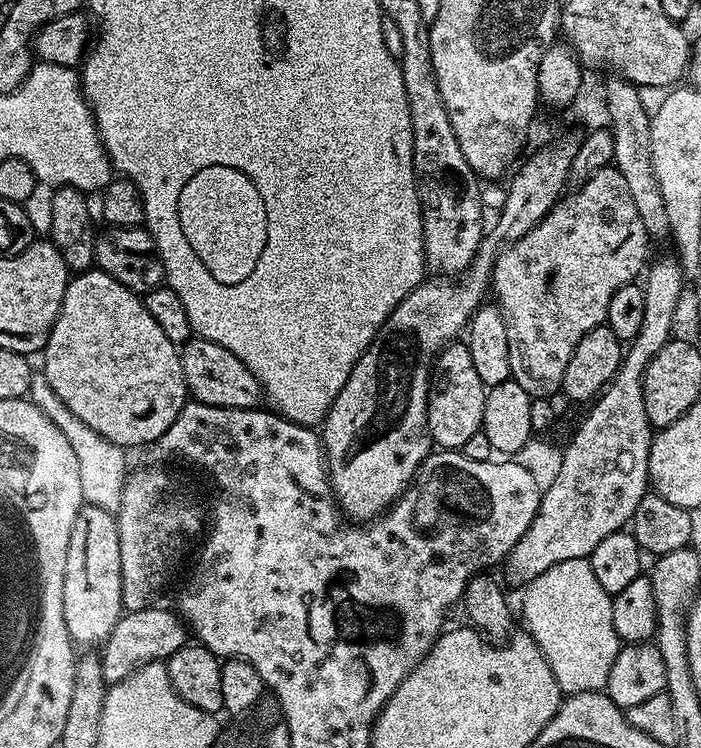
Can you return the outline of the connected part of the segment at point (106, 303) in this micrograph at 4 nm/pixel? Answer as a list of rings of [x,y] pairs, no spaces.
[[[95,266],[69,279],[58,318],[50,330],[50,338],[44,343],[43,356],[42,373],[71,413],[86,422],[91,430],[96,430],[103,438],[125,450],[139,444],[155,445],[156,440],[170,430],[174,418],[178,418],[182,406],[189,399],[178,345],[170,342],[162,326],[150,318],[143,299],[137,293]]]

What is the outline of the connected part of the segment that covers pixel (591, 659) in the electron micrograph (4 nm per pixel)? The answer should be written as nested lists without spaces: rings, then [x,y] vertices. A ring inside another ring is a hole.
[[[570,558],[566,562],[558,562],[550,566],[538,578],[531,580],[523,589],[524,601],[518,604],[518,612],[524,615],[527,635],[542,650],[554,678],[558,682],[561,693],[598,692],[608,687],[610,666],[614,666],[614,658],[619,654],[622,641],[614,630],[614,610],[612,597],[594,575],[591,559]]]

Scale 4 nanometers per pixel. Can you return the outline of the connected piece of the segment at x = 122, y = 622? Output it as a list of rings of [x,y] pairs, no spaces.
[[[149,606],[133,612],[125,611],[114,630],[110,630],[99,653],[105,685],[111,686],[122,682],[127,676],[134,675],[139,668],[145,668],[148,664],[166,662],[189,639],[189,629],[173,609],[172,613],[168,608],[156,607]]]

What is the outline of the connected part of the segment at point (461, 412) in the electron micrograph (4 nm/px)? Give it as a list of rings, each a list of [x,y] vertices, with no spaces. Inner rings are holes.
[[[453,342],[443,348],[434,361],[428,385],[428,434],[440,450],[460,450],[464,443],[484,427],[487,391],[474,370],[467,343]]]

